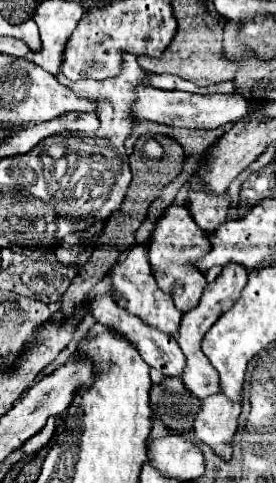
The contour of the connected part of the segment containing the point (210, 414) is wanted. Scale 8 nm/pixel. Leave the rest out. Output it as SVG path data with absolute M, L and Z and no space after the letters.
M221 393L203 399L203 407L193 423L195 439L207 443L219 457L230 461L229 442L237 430L239 413L241 407Z

